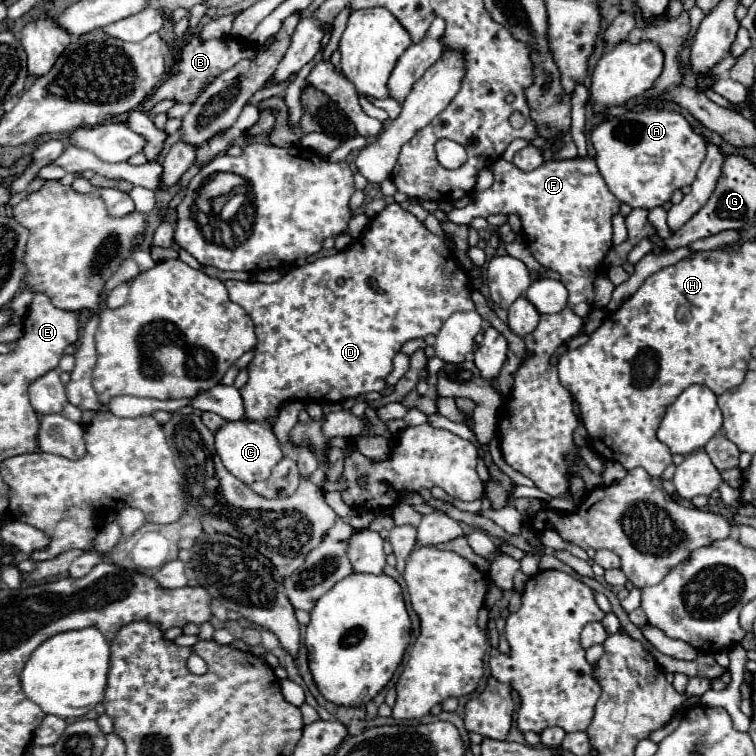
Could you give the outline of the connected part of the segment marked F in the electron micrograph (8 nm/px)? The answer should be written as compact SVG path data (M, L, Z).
M503 158L497 160L491 166L495 174L495 182L489 190L475 192L475 202L465 208L453 208L447 216L455 224L471 224L475 216L487 218L489 214L517 214L521 216L521 228L529 240L529 248L539 264L543 264L549 270L555 270L561 276L561 282L565 284L569 292L569 308L585 318L591 312L593 300L595 300L595 280L603 268L603 260L607 252L613 246L613 230L611 230L611 216L619 212L619 200L609 192L603 176L599 174L599 168L593 158L571 158L571 160L555 160L545 162L537 170L521 172L511 162L505 162Z

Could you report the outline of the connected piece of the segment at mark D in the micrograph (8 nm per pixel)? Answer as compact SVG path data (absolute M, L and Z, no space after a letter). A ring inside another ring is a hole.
M397 202L387 204L369 222L363 240L355 240L347 250L297 266L273 284L227 280L225 286L229 298L239 304L255 324L257 352L247 366L249 380L239 392L245 416L265 424L273 424L281 404L289 400L341 402L359 394L381 392L391 372L391 360L403 342L437 334L453 312L475 308L469 280L457 266L453 252ZM369 278L375 280L377 290L369 288Z

